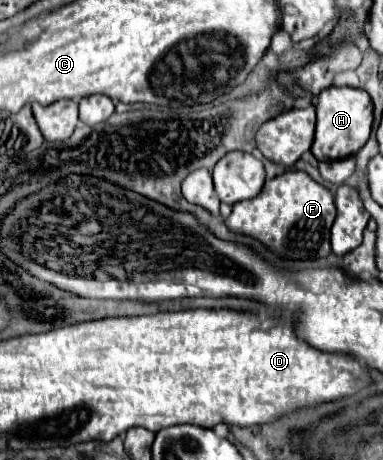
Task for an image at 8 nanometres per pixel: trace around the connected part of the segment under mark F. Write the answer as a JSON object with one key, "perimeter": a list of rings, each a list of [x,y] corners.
{"perimeter":[[[288,170],[266,180],[260,196],[242,200],[232,206],[232,214],[224,220],[236,232],[262,242],[270,252],[286,260],[316,260],[330,254],[330,228],[336,218],[334,196],[330,190],[314,182],[306,172]]]}

